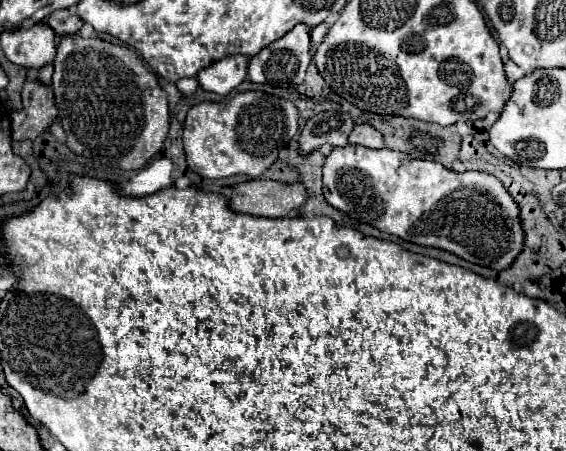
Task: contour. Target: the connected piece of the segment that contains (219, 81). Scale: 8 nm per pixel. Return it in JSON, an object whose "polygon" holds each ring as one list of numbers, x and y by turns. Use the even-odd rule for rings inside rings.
{"polygon":[[227,57,227,61,217,61,215,65,201,69,197,75,199,85,217,95,229,95,247,77,247,57]]}

